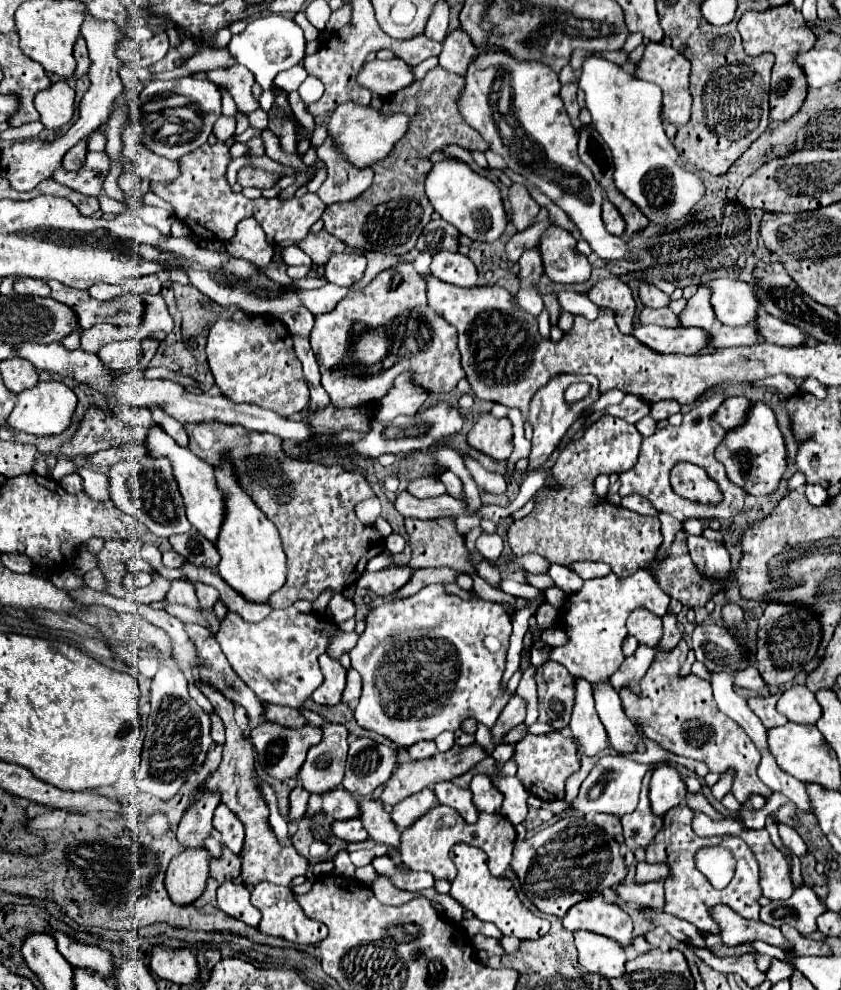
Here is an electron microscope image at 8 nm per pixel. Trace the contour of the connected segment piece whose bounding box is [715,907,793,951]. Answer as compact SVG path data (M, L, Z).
M727 907L715 909L715 921L719 921L719 927L723 929L721 939L727 945L765 941L765 943L779 947L779 949L785 949L785 951L793 949L793 945L783 937L781 929L765 925L763 921L743 919L737 913L731 913L731 909L727 909Z

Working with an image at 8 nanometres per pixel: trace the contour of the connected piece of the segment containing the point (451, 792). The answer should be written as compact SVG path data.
M443 781L443 783L435 785L435 795L437 795L439 803L443 803L447 807L453 807L465 819L465 823L475 823L477 821L479 811L471 801L471 797L473 797L471 791L461 789L461 787L453 785L451 781Z

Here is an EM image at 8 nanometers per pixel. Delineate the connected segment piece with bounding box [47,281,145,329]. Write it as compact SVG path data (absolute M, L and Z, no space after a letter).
M47 281L51 287L51 297L59 303L71 307L83 329L89 329L97 323L111 323L111 325L143 325L145 305L139 295L125 293L115 301L97 301L87 291L67 289L59 285L59 281Z

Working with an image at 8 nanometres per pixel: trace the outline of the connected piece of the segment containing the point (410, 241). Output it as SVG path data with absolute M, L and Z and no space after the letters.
M437 65L421 81L415 81L407 89L401 89L385 99L381 111L407 113L411 117L411 131L407 131L407 137L395 145L395 153L391 153L383 165L373 165L375 179L365 193L349 203L335 203L325 209L321 217L325 221L325 231L359 251L371 249L403 255L415 247L419 233L433 215L433 207L423 187L423 181L431 171L431 153L441 151L445 145L459 145L463 149L481 153L489 149L489 143L473 127L469 127L459 113L457 101L465 87L463 81L465 79L461 75L449 73Z

